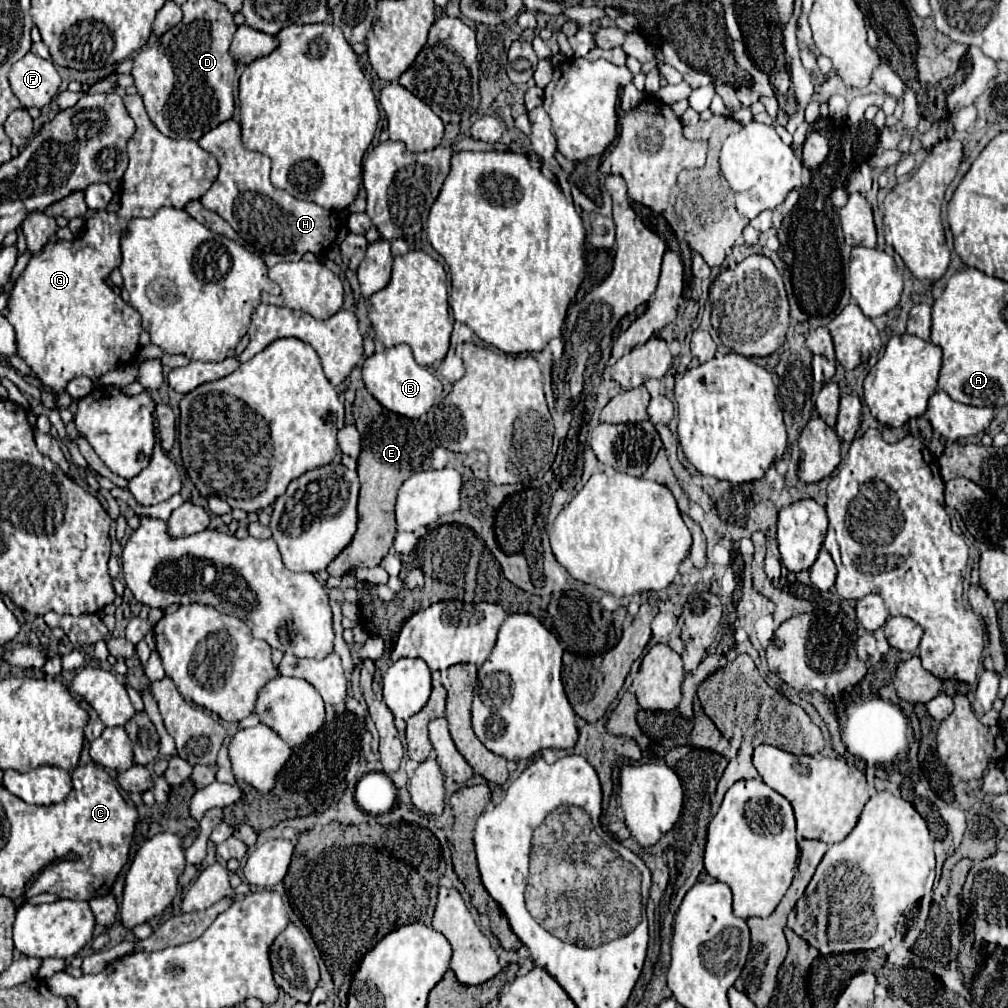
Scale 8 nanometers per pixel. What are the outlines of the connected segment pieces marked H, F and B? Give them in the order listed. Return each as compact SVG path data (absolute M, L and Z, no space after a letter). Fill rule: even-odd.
M230 119L210 129L198 145L218 157L220 173L212 187L202 195L200 203L226 219L232 229L252 245L256 251L274 255L290 255L306 251L324 253L336 241L336 217L334 213L318 207L310 201L298 201L288 191L276 189L270 183L270 157L250 151L240 141L240 125ZM252 225L252 233L250 233Z
M26 53L10 69L10 87L24 107L42 109L60 87L60 75L52 61Z
M400 343L392 349L382 349L374 353L372 357L364 359L362 363L362 379L366 383L366 389L374 395L374 399L386 407L392 413L418 419L424 413L430 411L430 407L436 403L436 397L442 393L442 383L436 379L432 371L418 365L412 357L412 351L408 345Z

